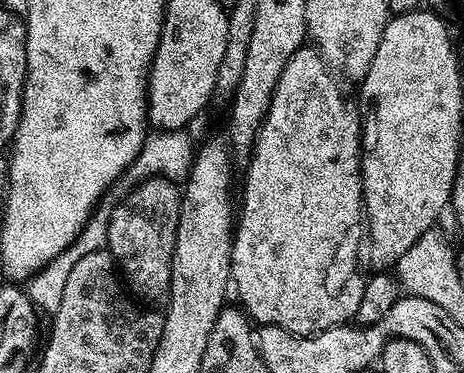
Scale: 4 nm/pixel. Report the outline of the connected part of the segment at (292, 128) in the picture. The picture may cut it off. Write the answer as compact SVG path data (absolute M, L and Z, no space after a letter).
M303 47L297 49L292 55L292 59L288 59L288 67L284 67L284 75L280 75L280 79L276 83L276 91L272 95L272 103L268 107L266 112L266 118L264 123L260 127L258 132L258 137L254 141L254 151L250 155L248 164L245 166L246 169L246 190L242 193L242 209L240 205L240 212L236 217L236 228L234 230L234 246L232 247L232 259L230 260L230 276L232 278L233 288L236 290L238 288L238 297L242 302L240 302L241 308L245 310L247 314L259 326L263 325L275 325L280 327L284 331L289 333L296 333L300 337L309 337L312 333L319 333L324 331L328 327L336 327L337 325L345 325L347 323L353 322L358 316L358 308L360 307L360 299L364 299L364 287L367 283L367 278L365 276L361 277L358 274L358 244L363 244L364 241L364 206L362 203L362 122L360 120L360 109L356 104L353 105L350 101L345 101L342 98L342 89L337 85L335 74L331 72L325 61L322 59L321 53L313 47Z

